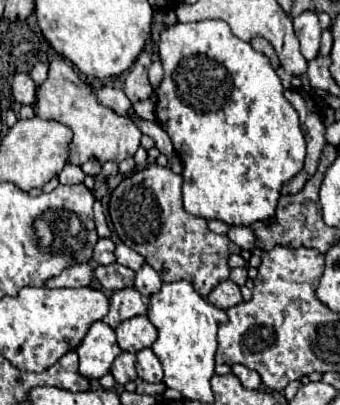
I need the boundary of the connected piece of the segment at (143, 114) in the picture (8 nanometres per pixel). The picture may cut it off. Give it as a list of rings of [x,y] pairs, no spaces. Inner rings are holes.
[[[147,98],[147,100],[139,100],[139,102],[133,102],[131,108],[133,108],[133,116],[137,116],[139,120],[149,120],[149,122],[155,120],[155,116],[153,116],[155,104],[151,102],[151,98]]]

